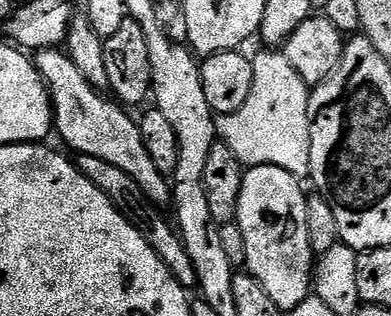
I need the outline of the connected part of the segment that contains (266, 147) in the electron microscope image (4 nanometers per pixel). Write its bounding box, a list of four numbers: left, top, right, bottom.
[216,50,311,178]

